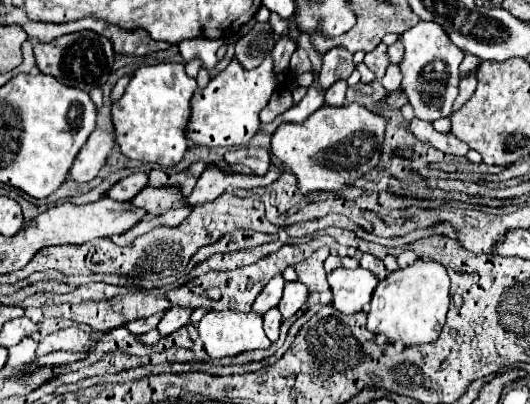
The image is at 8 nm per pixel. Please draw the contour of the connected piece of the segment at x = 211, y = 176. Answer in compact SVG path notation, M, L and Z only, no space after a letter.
M211 163L211 165L207 165L205 173L199 177L193 193L185 199L185 203L195 207L195 205L201 205L203 201L213 201L221 193L225 193L229 187L251 189L251 187L259 187L259 185L269 185L279 178L283 170L283 165L280 165L269 170L263 177L259 177L259 175L235 175L235 173L221 173L221 169L215 163Z

